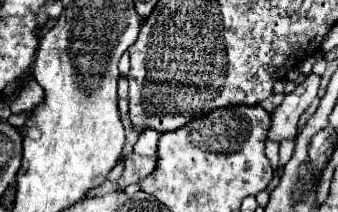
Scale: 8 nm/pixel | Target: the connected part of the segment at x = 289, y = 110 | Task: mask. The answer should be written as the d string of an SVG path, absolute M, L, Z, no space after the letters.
M308 74L304 82L296 84L296 88L290 94L286 94L284 102L272 112L272 124L268 132L268 138L272 142L280 144L282 140L298 136L298 130L296 130L298 118L316 98L318 86L320 86L320 76Z

